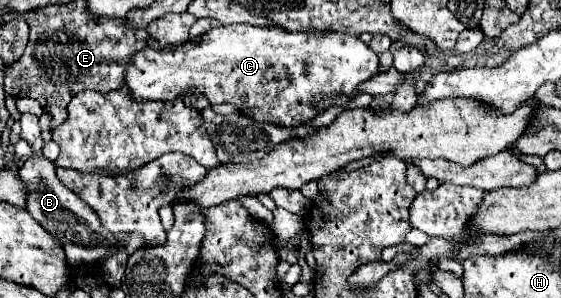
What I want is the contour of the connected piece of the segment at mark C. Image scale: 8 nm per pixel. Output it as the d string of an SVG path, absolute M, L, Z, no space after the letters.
M235 24L209 30L197 42L163 50L145 46L129 62L125 86L139 100L173 100L197 90L211 104L235 104L239 112L247 112L257 122L297 128L319 114L319 102L339 94L351 96L377 70L377 54L361 38L347 32L289 32L279 26Z

